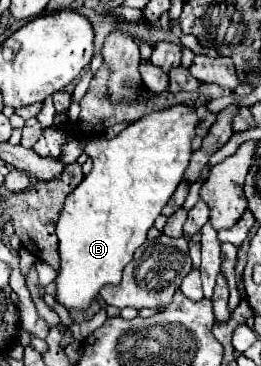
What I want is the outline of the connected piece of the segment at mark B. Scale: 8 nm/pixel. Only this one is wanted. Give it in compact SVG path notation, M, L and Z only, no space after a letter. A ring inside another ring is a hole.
M175 104L167 110L151 112L131 122L115 138L95 138L83 144L83 152L93 160L93 170L85 180L67 196L57 222L59 236L59 256L61 272L55 278L57 296L55 300L67 310L79 308L85 310L95 296L99 296L101 286L121 282L125 264L133 258L135 250L145 242L147 230L153 226L155 218L161 214L163 206L173 196L175 188L183 180L183 174L189 166L193 154L191 140L195 138L195 128L199 124L193 104Z

